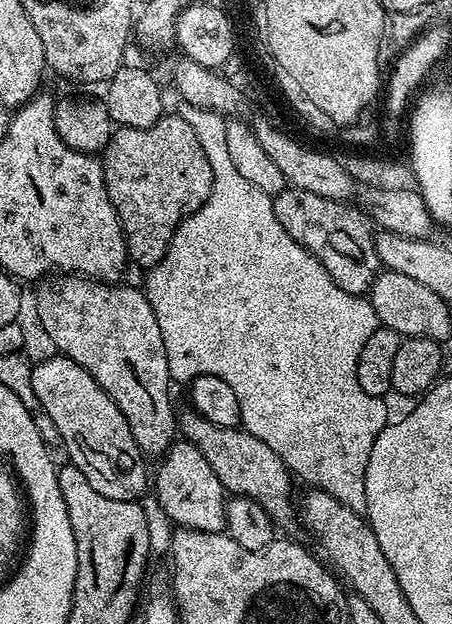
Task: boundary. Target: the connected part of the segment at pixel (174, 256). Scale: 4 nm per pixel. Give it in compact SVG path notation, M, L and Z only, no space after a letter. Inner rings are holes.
M183 104L180 115L196 131L196 139L200 139L200 147L204 147L204 155L208 155L208 163L214 172L212 191L208 199L192 215L188 215L178 224L178 230L172 235L168 251L164 259L160 259L158 265L149 266L144 284L144 292L152 311L156 315L156 323L160 323L160 335L164 335L164 351L168 359L171 378L175 382L189 383L202 373L216 375L236 391L236 400L240 403L240 415L242 416L241 428L260 439L260 443L268 443L276 455L290 470L295 478L303 477L307 486L322 489L328 495L340 499L344 507L348 507L356 513L365 514L366 511L366 468L368 467L368 455L372 455L372 443L380 435L380 431L388 423L386 417L386 401L381 397L368 395L364 387L360 387L360 379L356 379L356 363L360 359L360 351L364 351L364 343L368 343L368 335L380 328L380 322L376 311L370 306L365 296L357 293L349 293L340 288L322 264L312 256L307 249L284 227L280 227L280 219L276 219L274 210L274 197L256 187L249 179L244 179L232 158L228 153L228 144L225 138L227 118L215 109L205 109L200 105Z

